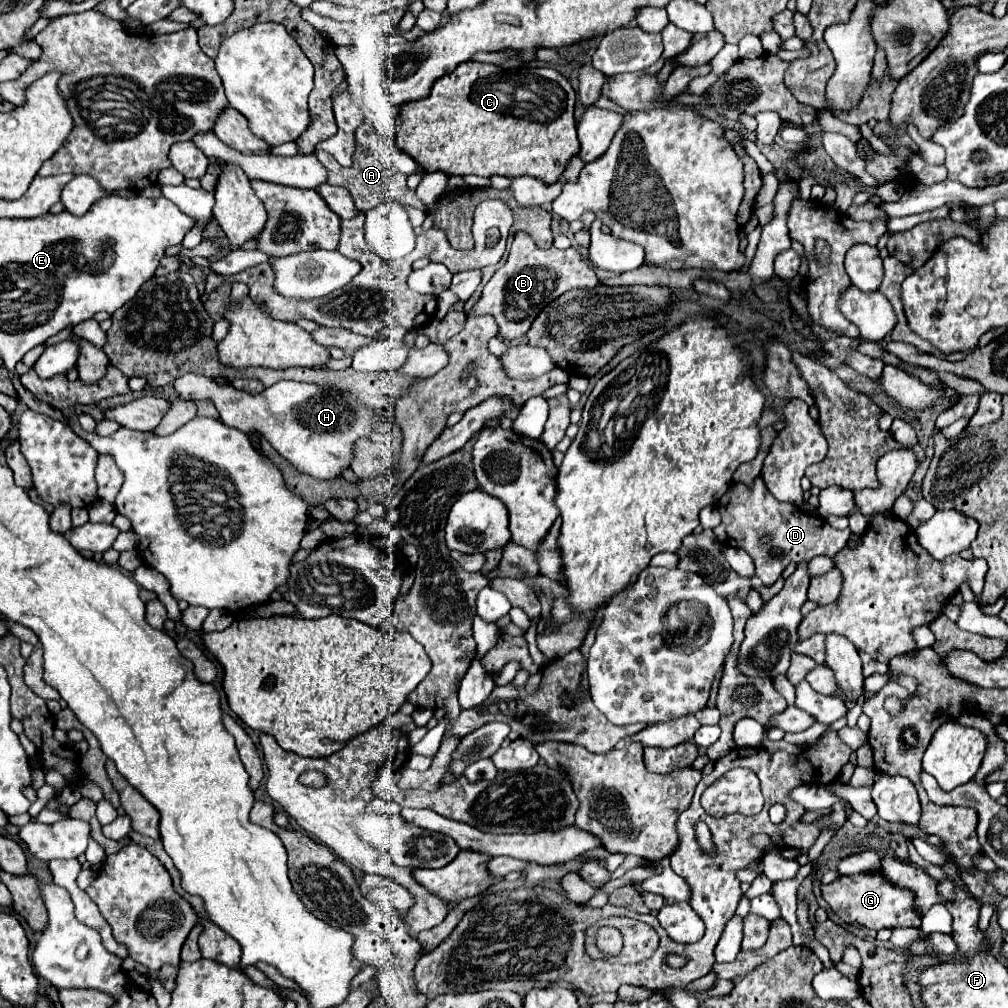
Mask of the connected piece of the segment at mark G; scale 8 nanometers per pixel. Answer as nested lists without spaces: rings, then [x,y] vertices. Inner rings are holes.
[[[853,874],[853,876],[839,876],[827,886],[821,886],[825,902],[831,910],[847,924],[863,924],[873,930],[881,928],[917,928],[921,918],[913,912],[913,892],[901,890],[893,886],[881,874]]]

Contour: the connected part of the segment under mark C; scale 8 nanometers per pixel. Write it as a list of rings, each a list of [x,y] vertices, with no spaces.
[[[465,62],[459,64],[449,76],[437,80],[427,98],[401,108],[395,144],[413,156],[415,162],[425,168],[425,172],[441,170],[449,176],[531,176],[549,184],[557,182],[563,176],[569,160],[579,154],[573,106],[575,90],[555,68],[517,66],[503,70],[495,64]]]

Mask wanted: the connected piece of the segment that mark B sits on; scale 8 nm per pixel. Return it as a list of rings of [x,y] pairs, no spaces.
[[[517,232],[507,262],[485,284],[481,298],[469,312],[469,318],[489,314],[497,320],[499,336],[505,340],[515,340],[515,338],[525,336],[525,332],[529,330],[535,316],[551,300],[555,300],[557,296],[567,292],[569,288],[579,288],[579,286],[593,288],[597,282],[599,280],[597,280],[593,268],[575,248],[541,250],[535,246],[535,242],[531,240],[529,234]]]

